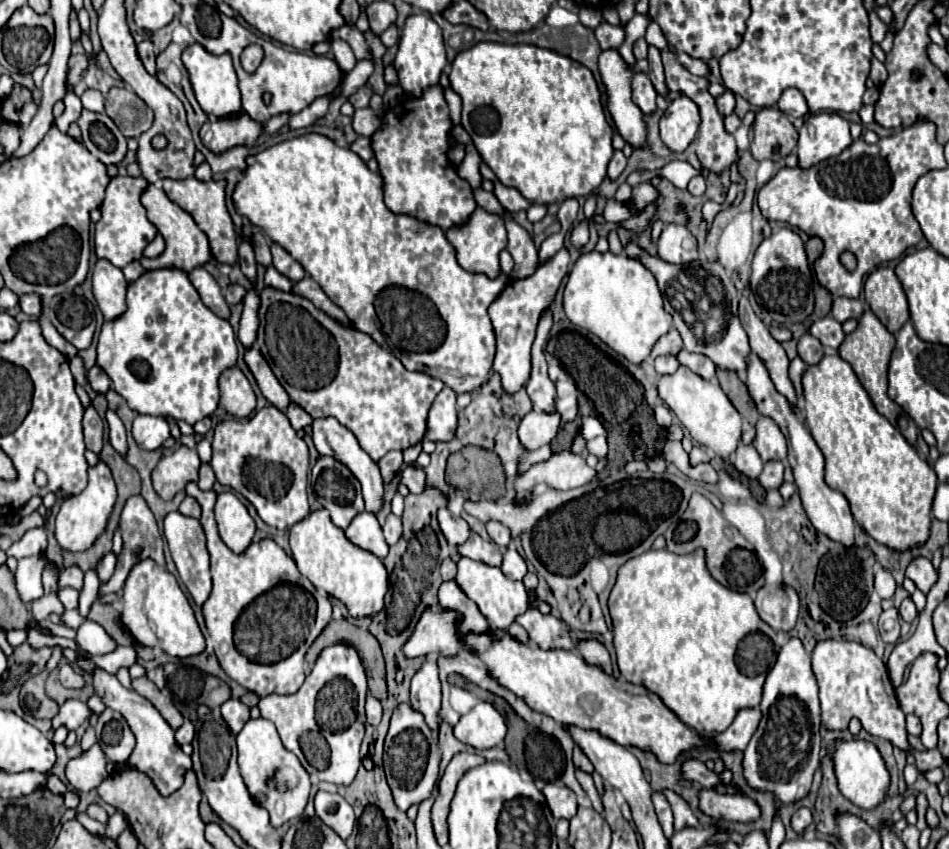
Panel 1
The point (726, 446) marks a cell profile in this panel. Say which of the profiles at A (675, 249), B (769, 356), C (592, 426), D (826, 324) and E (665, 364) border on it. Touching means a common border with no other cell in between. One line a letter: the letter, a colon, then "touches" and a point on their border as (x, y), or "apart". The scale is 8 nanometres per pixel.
A: apart
B: apart
C: apart
D: apart
E: touches (671, 373)

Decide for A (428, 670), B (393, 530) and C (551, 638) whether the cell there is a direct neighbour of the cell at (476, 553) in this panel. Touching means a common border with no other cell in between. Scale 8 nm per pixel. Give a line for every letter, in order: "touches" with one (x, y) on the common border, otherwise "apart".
A: apart
B: apart
C: apart

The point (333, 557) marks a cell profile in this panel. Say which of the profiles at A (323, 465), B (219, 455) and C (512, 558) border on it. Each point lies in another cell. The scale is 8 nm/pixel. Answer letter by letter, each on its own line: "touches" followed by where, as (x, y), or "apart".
A: touches (330, 519)
B: touches (299, 521)
C: apart

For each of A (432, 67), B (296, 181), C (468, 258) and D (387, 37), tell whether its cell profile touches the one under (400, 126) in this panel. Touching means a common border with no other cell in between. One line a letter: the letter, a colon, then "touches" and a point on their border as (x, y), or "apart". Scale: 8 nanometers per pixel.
A: touches (422, 91)
B: touches (404, 213)
C: touches (463, 225)
D: apart

